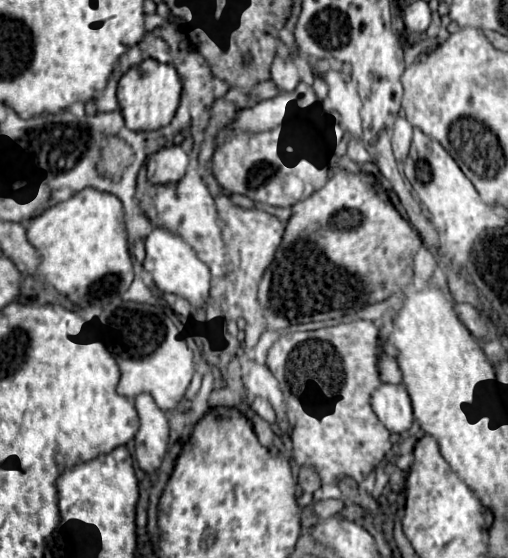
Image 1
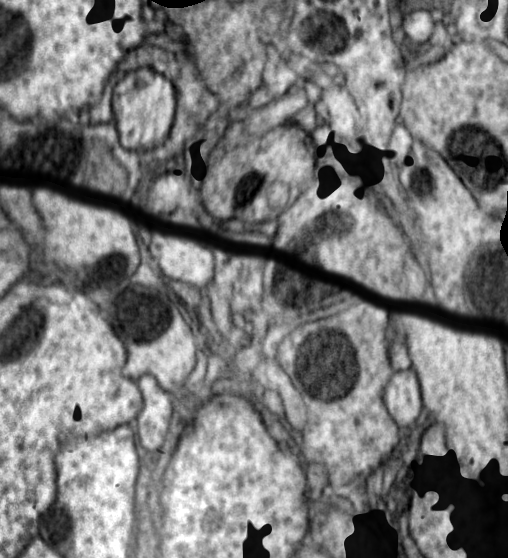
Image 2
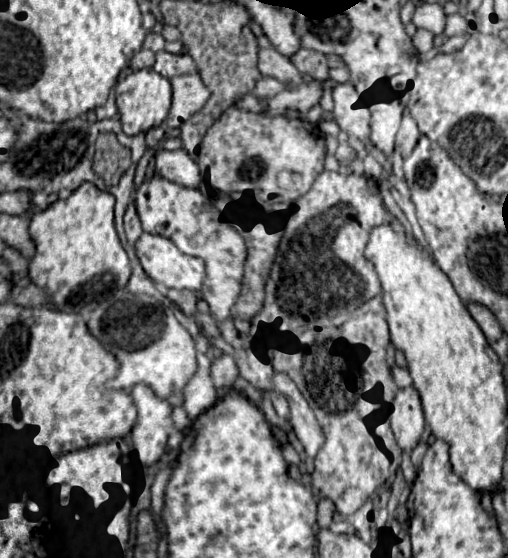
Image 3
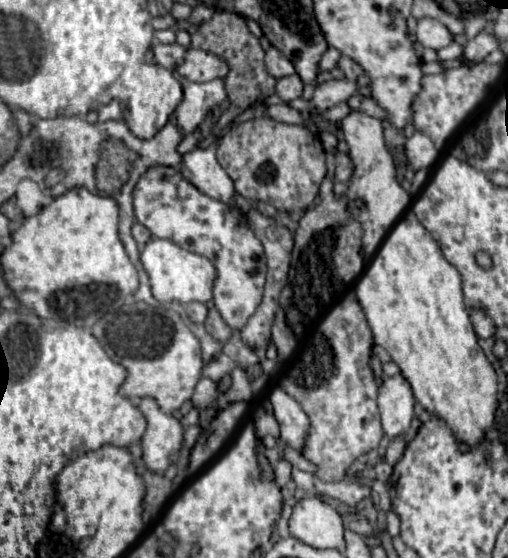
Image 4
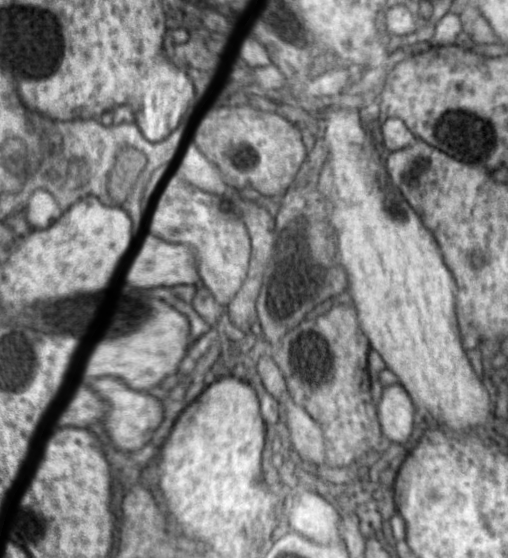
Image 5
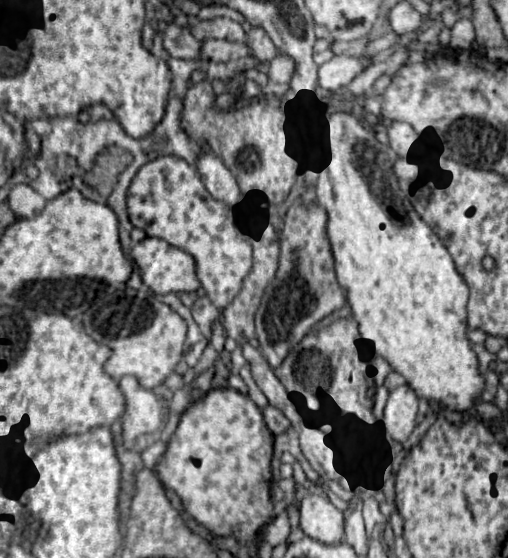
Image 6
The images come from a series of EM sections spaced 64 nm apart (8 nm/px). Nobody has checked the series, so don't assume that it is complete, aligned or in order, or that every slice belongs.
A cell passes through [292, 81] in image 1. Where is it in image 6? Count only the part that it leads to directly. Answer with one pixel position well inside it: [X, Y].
[258, 38]

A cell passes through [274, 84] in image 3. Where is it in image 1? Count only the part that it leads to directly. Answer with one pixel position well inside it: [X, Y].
[267, 90]

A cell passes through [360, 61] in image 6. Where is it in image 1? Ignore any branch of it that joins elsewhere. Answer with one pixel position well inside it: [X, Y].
[265, 115]

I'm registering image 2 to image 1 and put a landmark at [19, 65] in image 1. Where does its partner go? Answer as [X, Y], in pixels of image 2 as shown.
[14, 62]

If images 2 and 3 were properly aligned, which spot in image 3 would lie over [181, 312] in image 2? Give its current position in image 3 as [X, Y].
[177, 317]

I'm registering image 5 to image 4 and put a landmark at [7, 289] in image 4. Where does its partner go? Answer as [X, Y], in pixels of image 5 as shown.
[4, 302]

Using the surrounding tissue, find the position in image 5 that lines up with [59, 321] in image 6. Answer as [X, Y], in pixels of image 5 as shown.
[67, 343]

